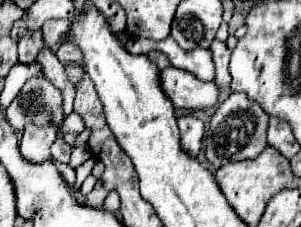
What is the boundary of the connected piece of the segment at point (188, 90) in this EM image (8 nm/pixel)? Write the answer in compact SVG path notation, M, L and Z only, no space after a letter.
M171 65L159 71L159 83L177 109L211 109L219 99L219 89L213 81L199 81L189 71Z

